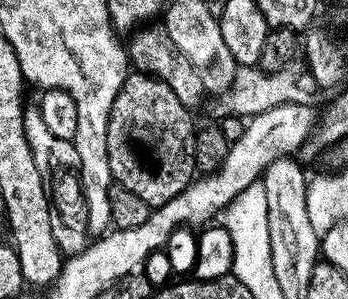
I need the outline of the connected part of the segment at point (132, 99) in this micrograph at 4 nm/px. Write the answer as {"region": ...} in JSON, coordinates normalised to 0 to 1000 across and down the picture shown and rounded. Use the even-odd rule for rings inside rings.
{"region":[[[374,237],[319,355],[307,528],[328,605],[399,649],[431,699],[468,689],[540,625],[560,589],[560,411],[546,365],[503,328],[491,288],[417,241]]]}

